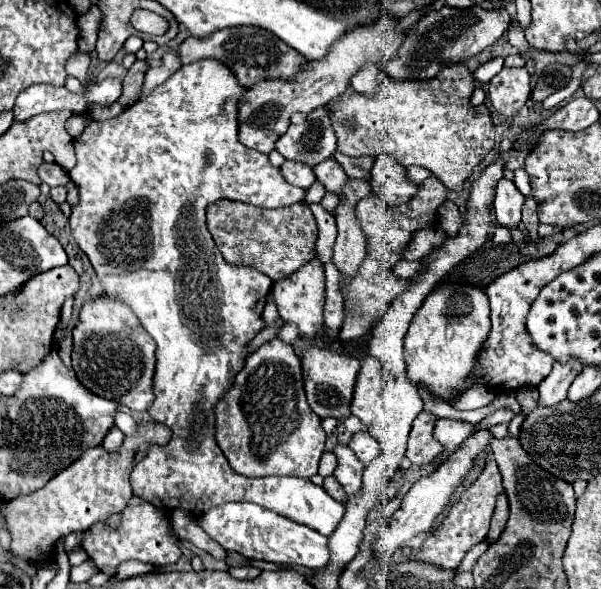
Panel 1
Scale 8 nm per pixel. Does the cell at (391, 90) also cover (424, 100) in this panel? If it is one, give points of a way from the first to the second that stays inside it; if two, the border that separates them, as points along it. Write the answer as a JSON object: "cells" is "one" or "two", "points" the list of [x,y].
{"cells":"one","points":[[409,93]]}

